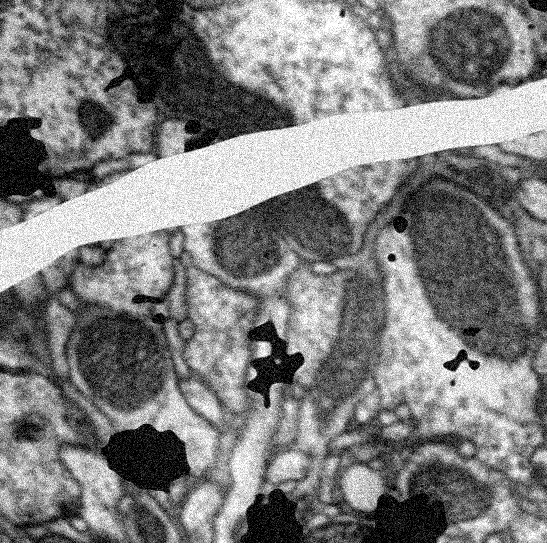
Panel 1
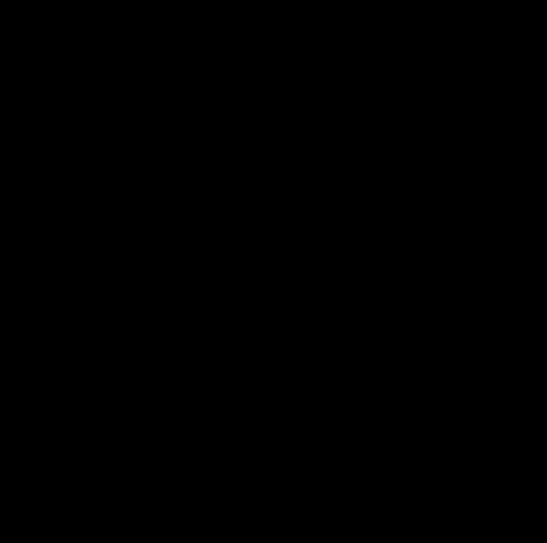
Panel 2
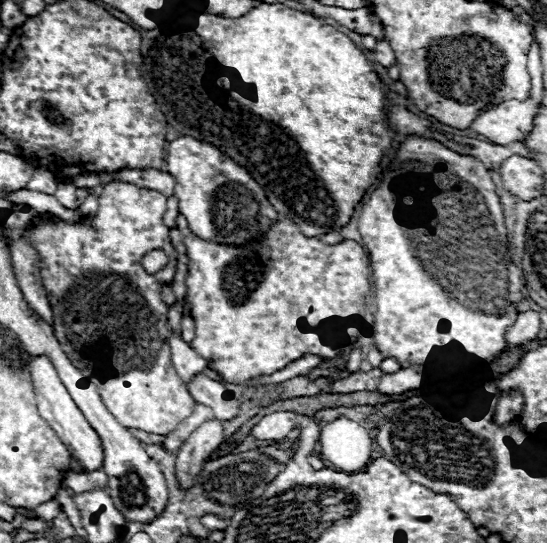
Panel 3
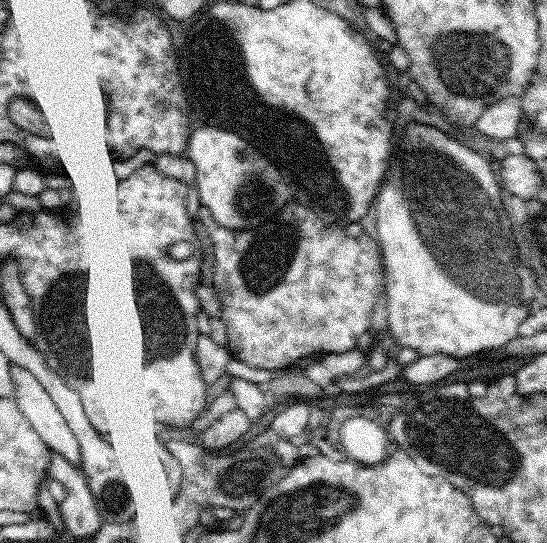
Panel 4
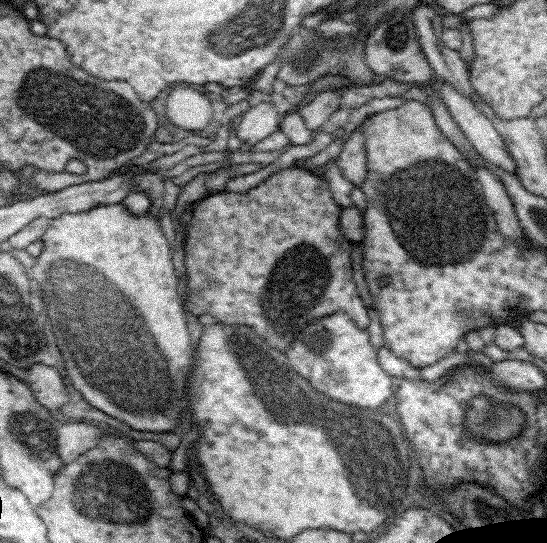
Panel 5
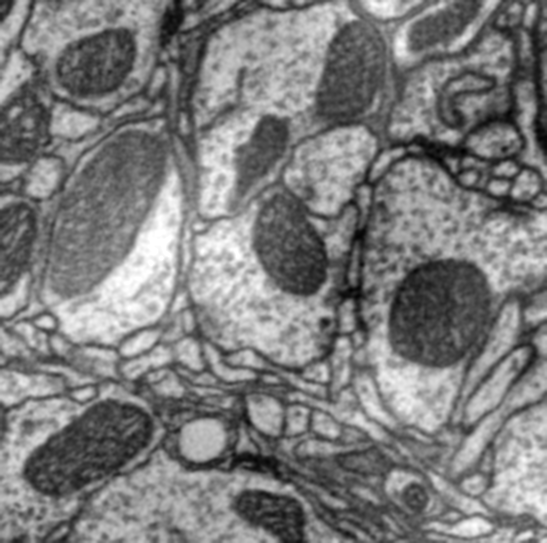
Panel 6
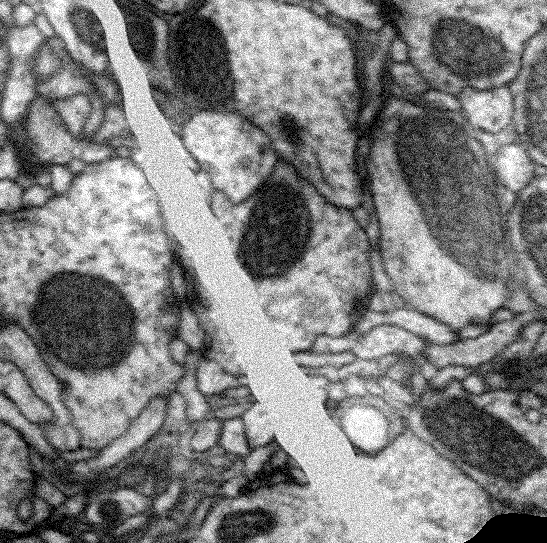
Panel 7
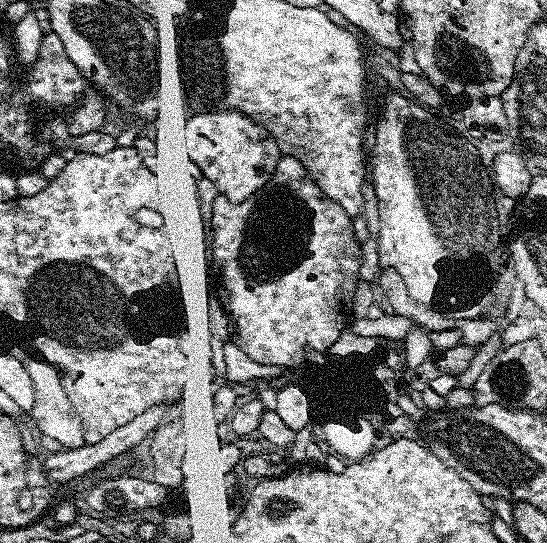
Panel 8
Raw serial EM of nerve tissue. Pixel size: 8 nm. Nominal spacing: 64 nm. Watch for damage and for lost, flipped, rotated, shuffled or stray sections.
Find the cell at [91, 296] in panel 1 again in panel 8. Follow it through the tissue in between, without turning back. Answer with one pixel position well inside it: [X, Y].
[91, 288]

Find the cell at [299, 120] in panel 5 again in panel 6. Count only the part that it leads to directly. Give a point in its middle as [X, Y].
[296, 416]

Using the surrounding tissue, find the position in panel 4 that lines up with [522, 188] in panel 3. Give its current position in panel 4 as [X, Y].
[528, 186]

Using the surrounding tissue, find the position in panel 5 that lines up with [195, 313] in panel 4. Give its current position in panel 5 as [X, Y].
[373, 214]

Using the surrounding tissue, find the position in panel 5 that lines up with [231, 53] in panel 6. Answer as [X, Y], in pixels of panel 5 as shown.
[251, 493]

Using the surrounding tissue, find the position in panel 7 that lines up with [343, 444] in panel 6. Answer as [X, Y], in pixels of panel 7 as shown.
[178, 458]

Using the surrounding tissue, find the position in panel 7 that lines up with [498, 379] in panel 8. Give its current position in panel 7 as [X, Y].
[499, 372]

